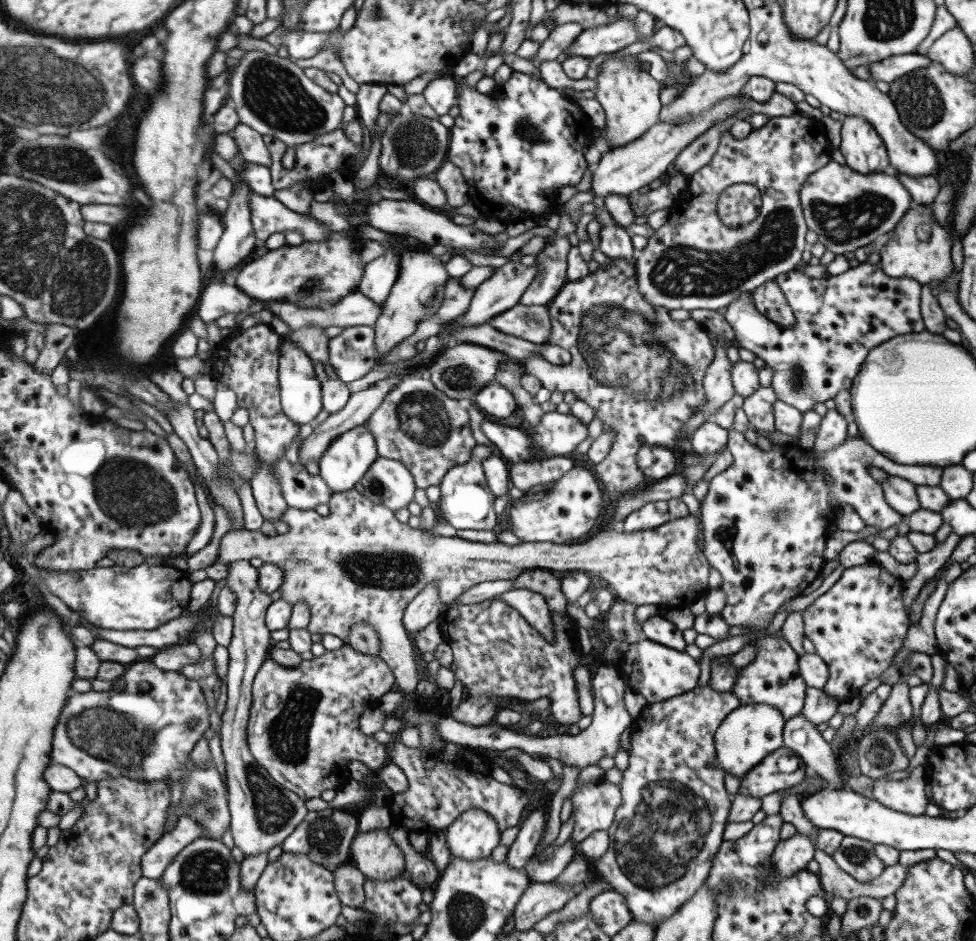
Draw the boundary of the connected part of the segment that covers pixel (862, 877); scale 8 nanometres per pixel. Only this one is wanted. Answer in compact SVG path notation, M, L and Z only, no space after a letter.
M845 836L832 858L844 872L860 882L870 882L886 867L876 856L875 844L855 836Z

